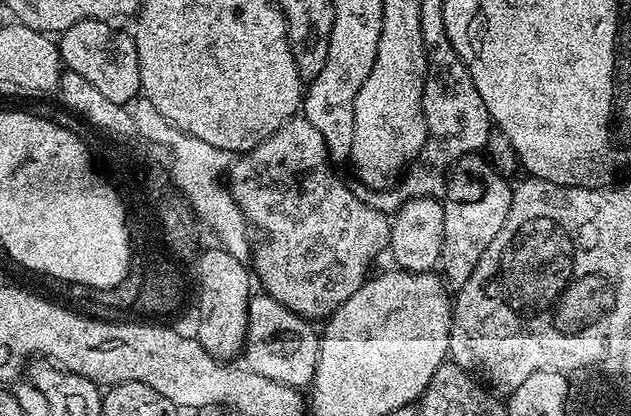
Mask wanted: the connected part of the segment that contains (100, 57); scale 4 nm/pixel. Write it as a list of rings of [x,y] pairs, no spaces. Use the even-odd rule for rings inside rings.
[[[104,20],[76,22],[76,26],[68,26],[68,30],[60,33],[56,43],[62,63],[69,71],[92,82],[104,98],[126,106],[142,91],[138,47],[134,45],[133,35],[129,31],[114,33],[110,28],[113,27]]]

